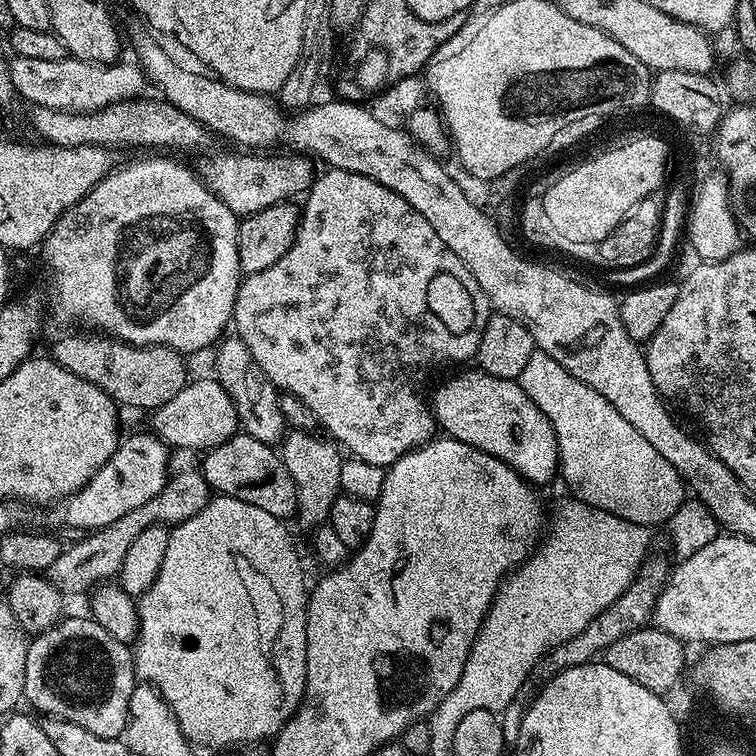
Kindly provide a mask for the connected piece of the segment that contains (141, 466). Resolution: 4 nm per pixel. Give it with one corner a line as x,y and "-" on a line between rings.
140,432
137,436
125,435
106,462
106,466
98,469
88,479
86,486
79,488
73,496
55,501
47,509
49,522
65,524
68,528
95,530
102,526
110,526
110,522
122,518
122,514
150,502
150,498
154,498
154,494
162,490
169,478
170,449
159,436
145,432

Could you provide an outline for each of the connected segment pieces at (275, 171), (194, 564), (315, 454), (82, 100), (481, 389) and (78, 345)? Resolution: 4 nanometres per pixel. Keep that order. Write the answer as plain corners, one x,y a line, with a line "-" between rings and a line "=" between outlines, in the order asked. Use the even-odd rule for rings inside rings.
228,152
225,156
212,156
201,168
198,168
198,175
204,181
205,186
225,204
231,212
236,213
237,217
243,218
254,214
258,210
266,210
266,206
274,206
291,201
292,196
307,193
311,188
314,179
312,172
313,161
304,154
292,154
296,156
264,156
268,154
240,154
235,156
=
223,494
213,495
197,516
175,525
169,531
166,557
163,559
158,578
139,597
137,624
140,630
134,642
136,675
159,692
160,697
178,718
178,726
182,734
194,746
211,750
211,748
232,748
235,744
256,746
264,742
260,740
271,741
280,732
280,727
300,707
306,676
308,582
304,580
304,568
300,565
300,556
296,553
296,544
288,533
288,527
285,521
274,518
274,514
266,514
266,510
258,506
250,506
250,502
238,502
238,498
230,498
=
289,431
278,448
280,458
295,484
296,523
306,534
327,523
333,503
340,494
341,453
333,441
319,436
310,432
=
13,55
8,61
8,66
21,101
29,100
29,105
38,108
50,106
54,110
66,110
67,112
97,112
111,104
118,104
122,100
134,100
145,95
146,77
143,71
135,63
132,63
133,65
122,63
97,64
94,61
80,61
73,58
46,62
46,58
22,58
=
460,370
457,376
452,376
436,393
431,393
430,407
432,415
436,417
436,423
439,431
445,437
457,440
458,442
466,442
466,446
474,446
474,450
482,450
486,454
490,454
494,458
498,458
506,464
506,466
515,470
515,472
524,480
528,481
533,486
541,486
540,484
548,484
552,479
557,479
558,469
560,466
560,455
558,454
558,446
556,445
556,435
550,426
550,422
546,418
546,414
542,414
542,410
538,410
538,406
534,406
534,402
530,402
530,398
526,394
526,390
522,390
520,383
514,380
507,380
506,378
494,378
492,374
486,374
479,370
473,372
464,372
468,370
=
72,330
69,336
64,336
50,352
51,359
62,365
70,374
78,374
78,378
86,378
86,382
94,382
110,398
115,400
117,405
128,408
148,408
155,410
162,407
178,390
182,390
188,385
190,373
184,365
185,357
167,346
141,346
139,344
123,344
121,340
114,340
110,336
103,334
89,334
84,330

